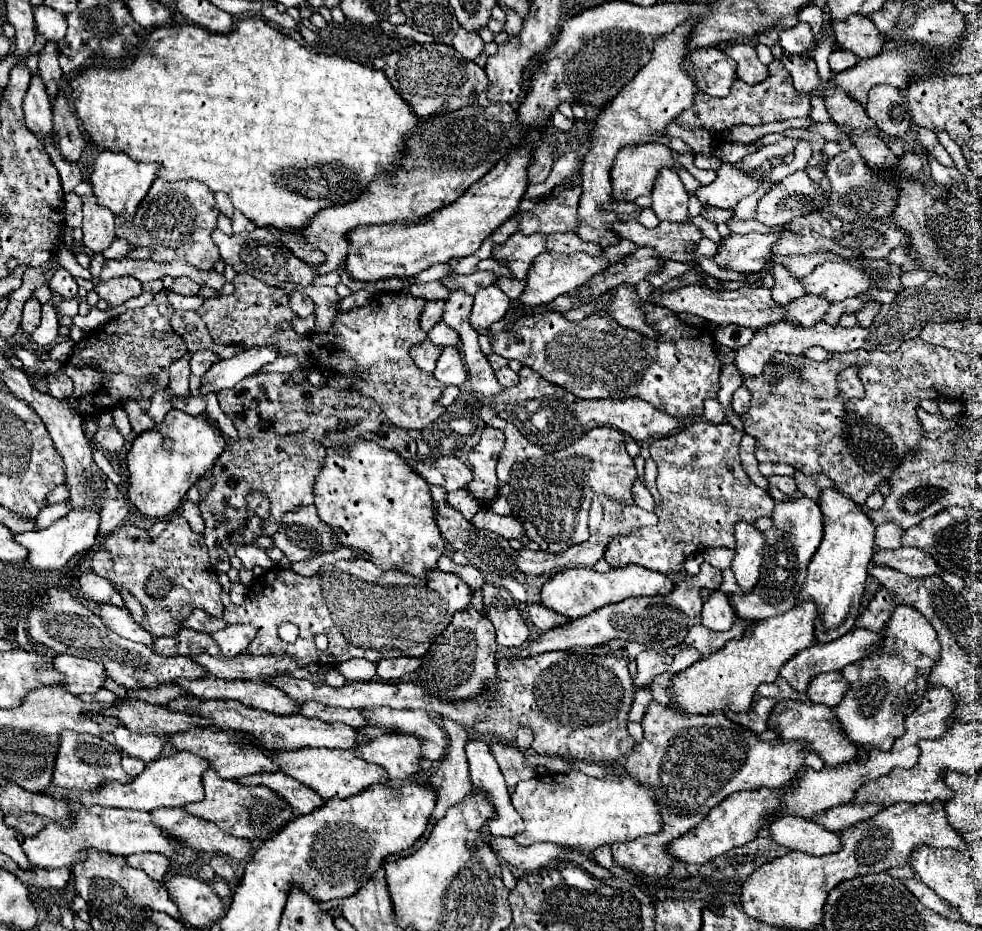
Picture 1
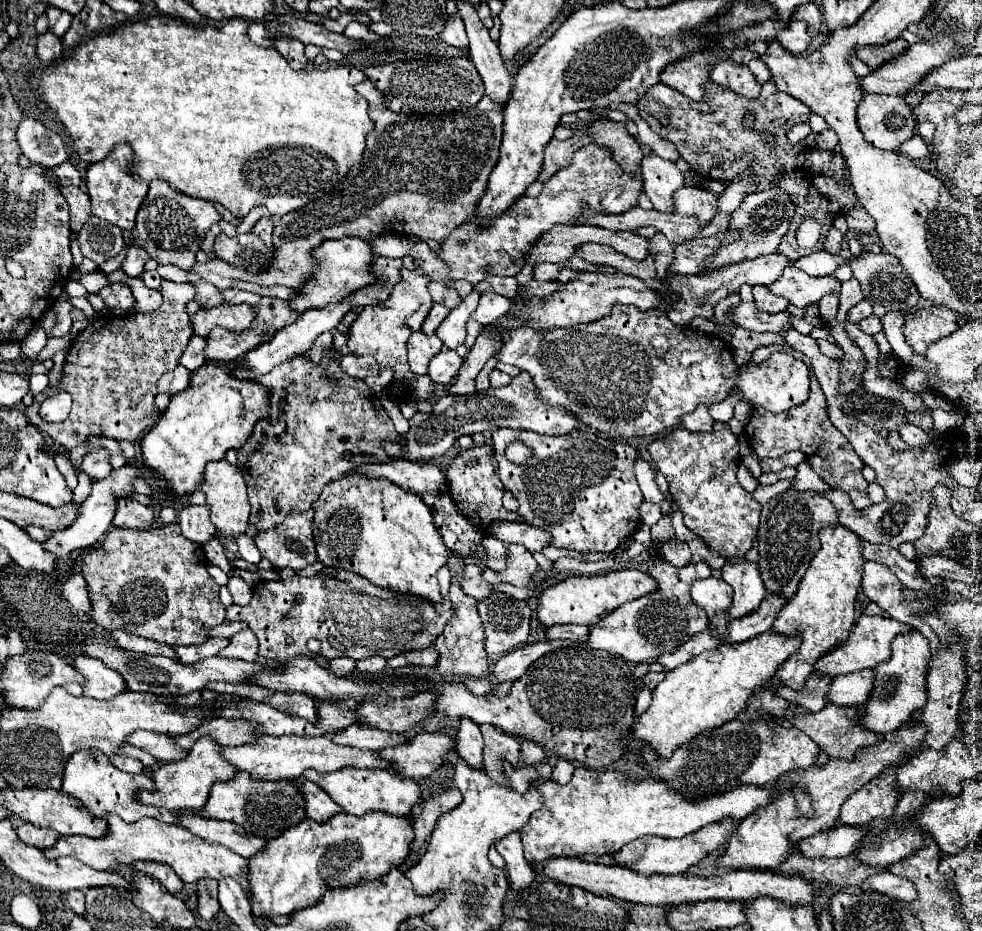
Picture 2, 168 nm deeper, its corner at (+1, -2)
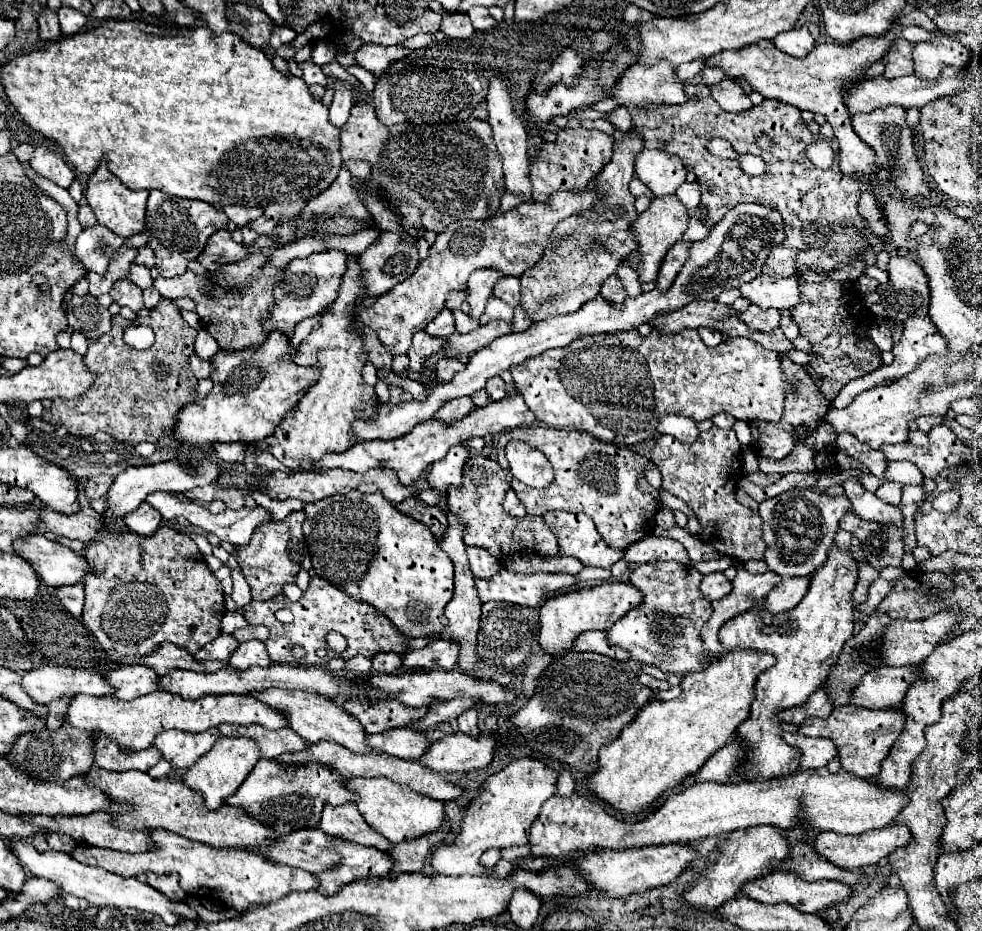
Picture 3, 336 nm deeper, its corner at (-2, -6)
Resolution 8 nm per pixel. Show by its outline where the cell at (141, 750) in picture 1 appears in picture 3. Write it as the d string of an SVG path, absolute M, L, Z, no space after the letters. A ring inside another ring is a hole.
M209 728L207 732L201 734L167 730L155 738L153 746L161 752L163 760L167 760L173 768L189 768L205 752L211 750L217 738L219 734L215 734L215 728Z

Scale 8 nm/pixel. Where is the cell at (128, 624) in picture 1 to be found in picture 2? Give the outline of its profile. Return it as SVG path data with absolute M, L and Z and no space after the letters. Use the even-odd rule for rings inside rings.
M116 630L116 632L112 632L112 638L114 638L114 640L118 642L118 646L124 648L124 650L130 650L130 652L136 652L136 654L150 654L150 656L158 656L158 654L162 654L162 656L174 658L174 660L178 662L174 648L168 646L168 644L154 642L154 640L144 640L144 638L140 638L140 636L128 634L128 632L124 632L124 630Z

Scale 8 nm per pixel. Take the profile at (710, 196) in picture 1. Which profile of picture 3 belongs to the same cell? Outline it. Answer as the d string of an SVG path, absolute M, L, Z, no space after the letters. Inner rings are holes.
M673 194L673 196L667 196L667 198L653 198L651 206L647 212L639 214L637 222L633 224L633 230L637 234L637 240L639 240L639 252L643 254L643 266L641 268L635 268L637 274L639 274L639 282L651 282L657 278L659 274L659 268L663 264L663 258L667 254L667 250L679 242L689 226L689 210L687 206L681 204L681 200Z

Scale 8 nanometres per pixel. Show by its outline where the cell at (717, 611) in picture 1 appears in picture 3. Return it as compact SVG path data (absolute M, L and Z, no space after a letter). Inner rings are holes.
M715 572L715 574L703 576L701 586L699 586L701 598L705 598L707 602L721 600L721 598L729 596L729 594L731 594L731 590L733 590L733 586L731 586L731 582L723 576L723 572Z

